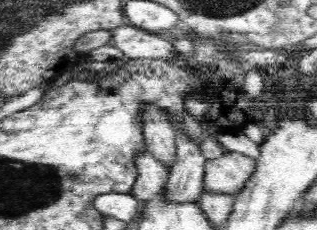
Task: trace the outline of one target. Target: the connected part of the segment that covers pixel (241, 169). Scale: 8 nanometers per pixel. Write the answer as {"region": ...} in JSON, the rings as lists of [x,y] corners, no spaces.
{"region":[[[237,152],[205,162],[205,192],[235,194],[245,187],[256,170],[256,159]]]}

